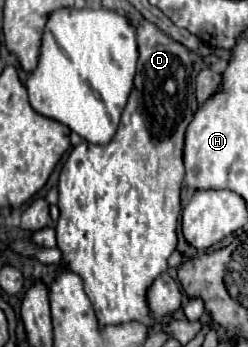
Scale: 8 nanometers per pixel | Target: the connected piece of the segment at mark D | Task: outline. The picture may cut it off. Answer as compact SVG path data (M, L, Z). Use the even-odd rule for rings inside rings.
M141 19L137 23L139 63L135 75L135 87L123 111L119 129L109 145L79 143L67 157L59 175L59 221L57 221L57 247L63 253L63 269L69 269L83 277L85 293L89 295L99 325L117 325L127 321L143 321L149 327L157 325L149 317L145 291L155 277L167 271L167 259L177 247L177 219L179 219L179 193L183 185L183 139L193 111L187 99L193 97L191 71L193 51L173 41L167 33ZM145 105L157 105L157 119L151 117Z

